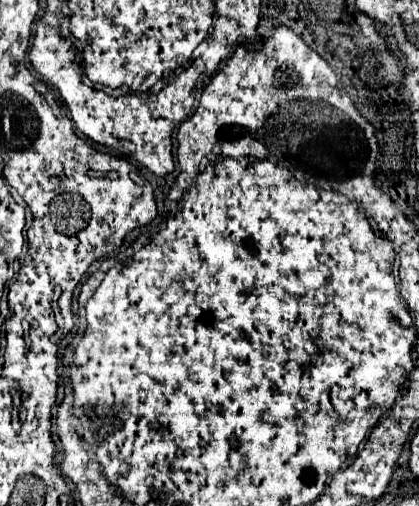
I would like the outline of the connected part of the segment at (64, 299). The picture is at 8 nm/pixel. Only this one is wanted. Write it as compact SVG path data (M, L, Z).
M62 285L60 286L62 288L62 294L58 300L58 304L59 304L63 319L64 319L65 333L68 334L71 332L71 330L73 329L75 325L74 316L72 313L72 309L71 309L71 300L73 296L72 293L74 289L70 289L70 291L68 291L68 295L64 295L64 293L66 293L66 289L64 289Z

